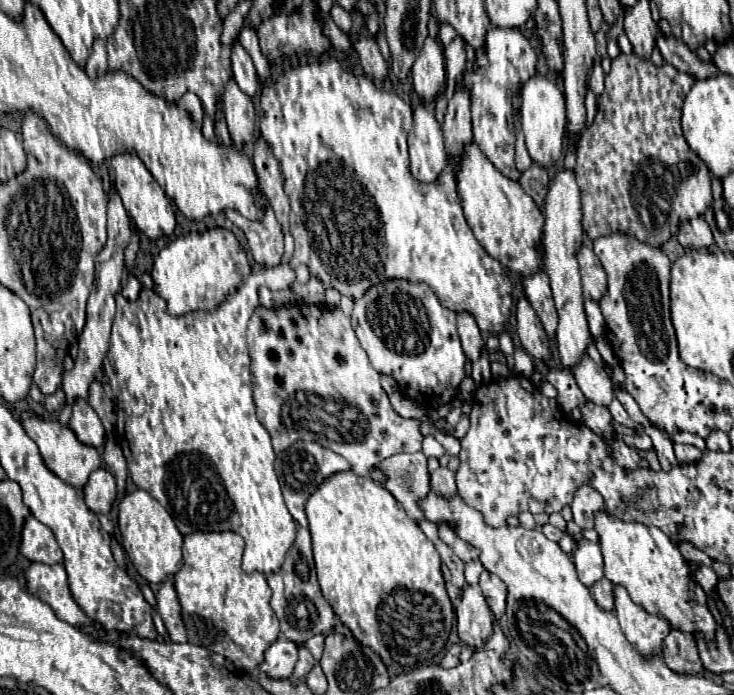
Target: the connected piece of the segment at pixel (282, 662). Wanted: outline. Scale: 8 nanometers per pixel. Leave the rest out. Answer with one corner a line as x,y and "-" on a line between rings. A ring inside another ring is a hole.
280,637
264,651
264,661
260,663
260,671
264,671
270,679
290,679
296,661
298,661
296,645

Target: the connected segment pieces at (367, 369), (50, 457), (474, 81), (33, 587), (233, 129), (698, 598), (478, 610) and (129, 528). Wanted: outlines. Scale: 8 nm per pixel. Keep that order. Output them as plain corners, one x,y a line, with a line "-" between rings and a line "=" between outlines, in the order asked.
260,305
250,317
248,349
252,359
250,371
256,415
272,437
274,453
288,449
298,439
318,441
322,447
328,447
348,459
356,475
368,475
372,467
376,467
386,457
396,453
416,453
422,449
422,421
404,419
392,409
388,395
380,385
380,373
372,369
368,355
350,325
350,317
346,317
342,309
328,309
318,305
266,309
=
22,411
20,415
20,423
24,427
24,431
28,433
28,437
38,445
40,449
40,455
46,463
46,467
58,475
64,483
72,485
72,487
78,487
82,489
90,477
92,471
96,471
100,467
100,453
94,449
94,447
88,447
84,443
80,443
74,435
74,431
68,427
68,425
62,425
60,421
48,421
48,419
42,419
38,415
32,415
28,411
=
492,27
486,33
484,47
476,51
476,61
468,61
462,73
462,85
468,89
472,99
470,109
472,109
472,125
474,125
474,143
502,175
514,181
518,181
522,173
516,169
514,163
516,109
512,105
512,97
520,93
524,81
536,75
536,65
538,65
538,55
520,29
=
32,563
26,569
26,587
34,597
48,603
58,615
58,619
70,625
90,623
90,619
82,613
82,609
76,605
76,601
70,595
66,571
62,565
=
234,79
226,85
224,91
224,117
236,149
242,149
244,143
248,143
254,137
256,115
252,99
240,91
=
606,511
596,515
596,531
600,535
600,547
606,563
606,579
616,585
624,585
634,603
640,603
644,611
666,619
672,629
684,633
700,631
706,641
714,639
718,623
708,609
706,593
696,583
690,565
668,535
664,535
658,527
612,519
=
468,585
462,591
460,605
456,607
456,619
458,619
458,637
462,643
478,649
488,641
488,637
492,635
494,615
486,605
480,587
=
144,489
128,493
118,505
118,529
122,533
122,547
136,571
148,583
162,583
182,567
182,535
174,525
170,513

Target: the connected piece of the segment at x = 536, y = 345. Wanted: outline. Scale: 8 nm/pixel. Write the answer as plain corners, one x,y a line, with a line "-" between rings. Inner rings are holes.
522,297
516,305
516,319
518,319
516,329
518,329
518,337
522,341
522,347
530,355
534,355
534,357
538,357
546,363
552,363
552,359
550,359
550,339
546,337
546,331
544,331
540,319
536,317
536,313
534,313
534,309
528,303
526,297

